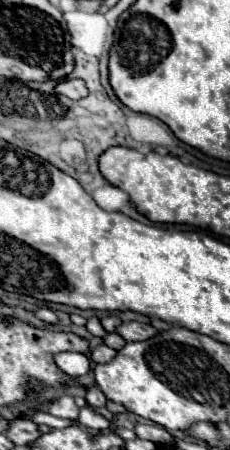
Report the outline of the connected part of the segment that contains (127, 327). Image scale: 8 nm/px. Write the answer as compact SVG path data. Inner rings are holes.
M123 322L121 326L115 328L115 332L117 332L125 342L145 340L145 338L151 338L153 334L157 334L157 330L155 330L151 324L141 324L141 322Z

